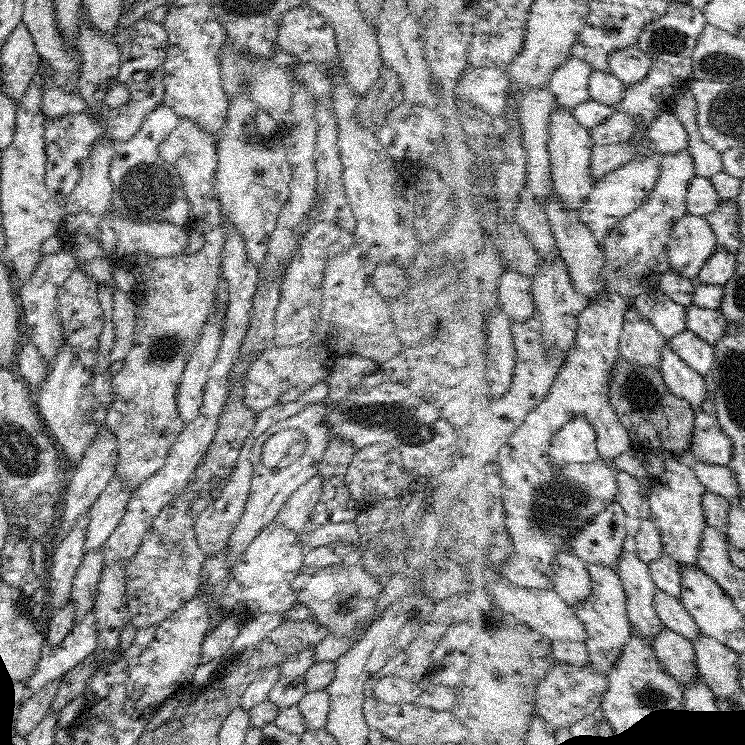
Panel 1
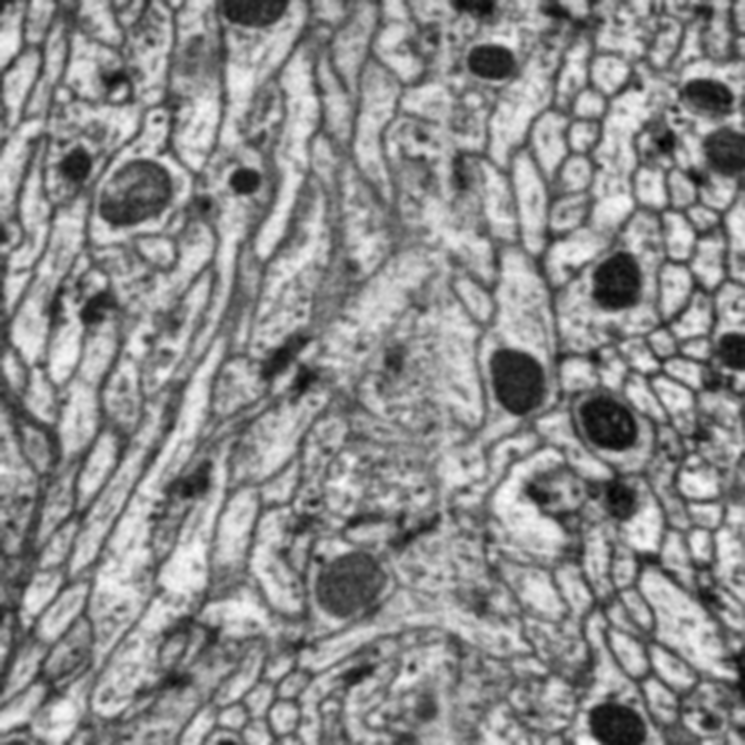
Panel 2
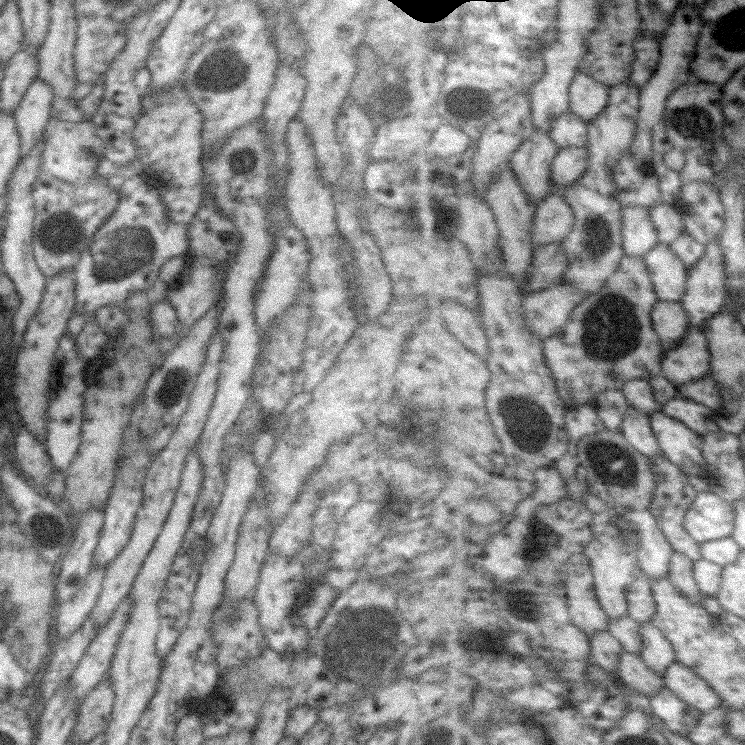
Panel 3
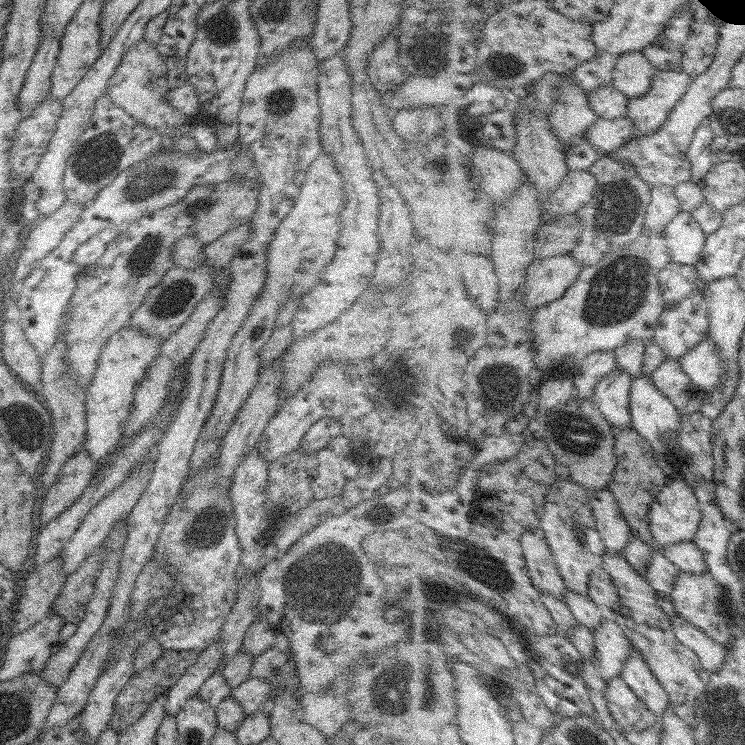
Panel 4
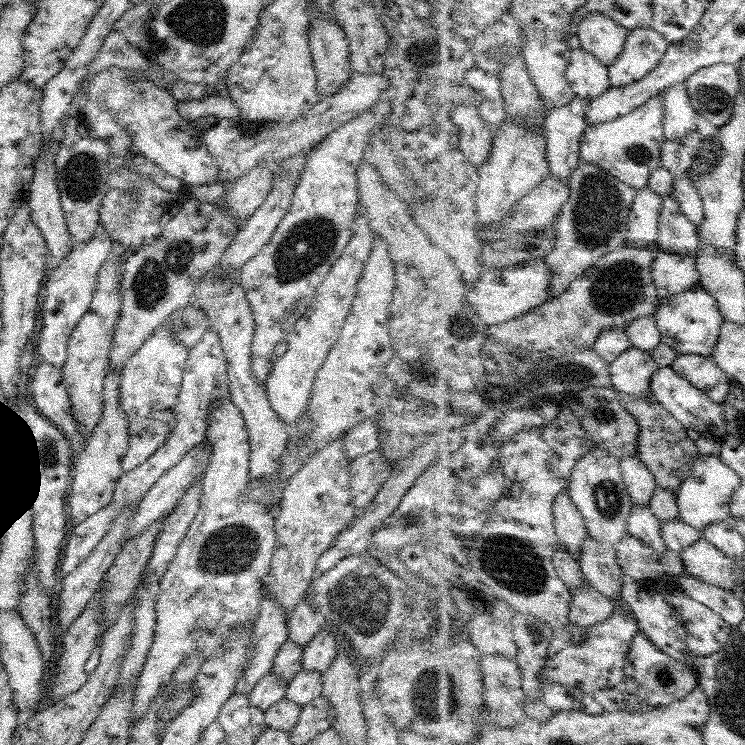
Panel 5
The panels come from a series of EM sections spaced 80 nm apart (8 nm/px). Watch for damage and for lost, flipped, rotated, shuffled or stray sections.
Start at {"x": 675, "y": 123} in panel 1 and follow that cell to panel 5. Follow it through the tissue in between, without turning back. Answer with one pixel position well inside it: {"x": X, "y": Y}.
{"x": 646, "y": 220}

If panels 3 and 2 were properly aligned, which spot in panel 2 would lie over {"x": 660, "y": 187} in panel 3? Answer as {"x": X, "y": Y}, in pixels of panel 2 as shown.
{"x": 674, "y": 154}

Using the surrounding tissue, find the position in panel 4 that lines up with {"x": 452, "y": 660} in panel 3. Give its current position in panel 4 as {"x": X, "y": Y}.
{"x": 417, "y": 608}

